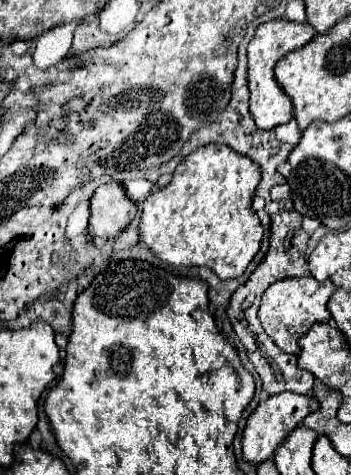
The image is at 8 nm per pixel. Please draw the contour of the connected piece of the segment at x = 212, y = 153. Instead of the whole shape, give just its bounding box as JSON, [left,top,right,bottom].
[140,144,262,280]

